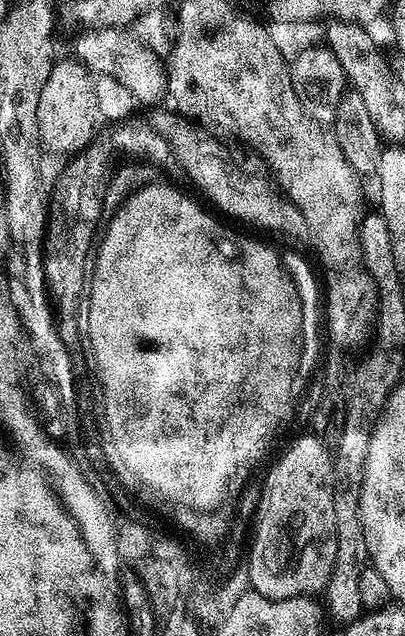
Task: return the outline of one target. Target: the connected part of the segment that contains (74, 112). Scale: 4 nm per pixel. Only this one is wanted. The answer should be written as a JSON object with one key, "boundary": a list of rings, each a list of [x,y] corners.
{"boundary":[[[71,62],[72,64],[53,63],[50,78],[46,78],[46,86],[42,88],[42,98],[38,102],[38,114],[36,115],[36,126],[39,139],[43,147],[49,152],[72,152],[79,154],[96,139],[98,127],[96,123],[101,123],[100,103],[96,93],[96,80],[93,73],[89,72],[83,64]]]}

